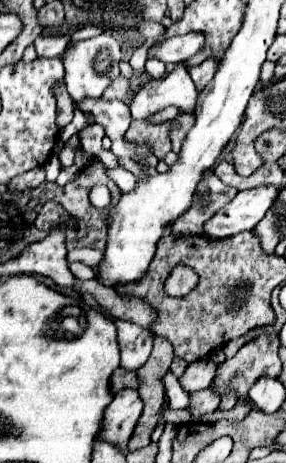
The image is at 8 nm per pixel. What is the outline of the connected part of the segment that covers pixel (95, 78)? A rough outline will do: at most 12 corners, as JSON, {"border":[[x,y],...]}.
{"border":[[112,35],[78,41],[64,55],[74,101],[100,99],[120,75]]}

